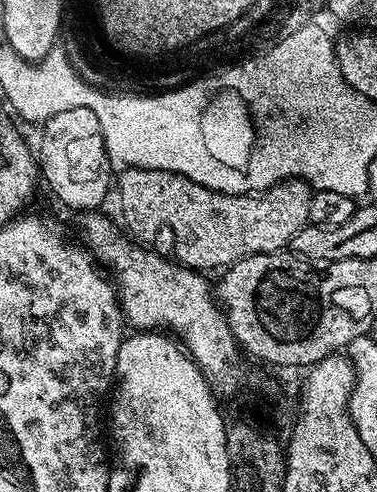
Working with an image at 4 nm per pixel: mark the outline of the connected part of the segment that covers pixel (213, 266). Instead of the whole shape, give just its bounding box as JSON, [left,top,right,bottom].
[119,170,313,272]

